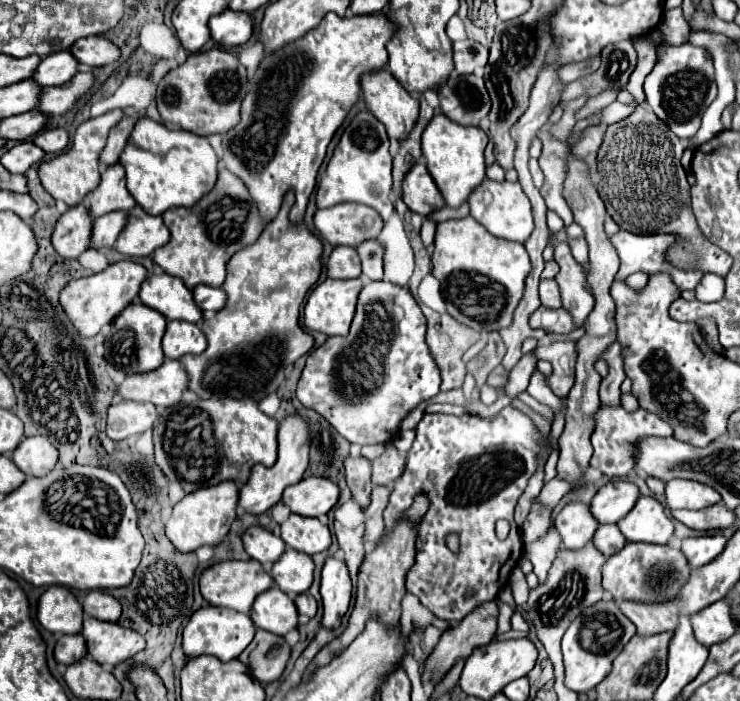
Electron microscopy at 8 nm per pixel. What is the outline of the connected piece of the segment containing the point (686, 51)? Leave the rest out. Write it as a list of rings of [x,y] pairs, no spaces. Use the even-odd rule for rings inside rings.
[[[690,43],[668,45],[658,51],[658,59],[644,83],[644,93],[648,105],[654,113],[680,137],[690,139],[698,129],[706,107],[716,99],[716,79],[714,65],[702,47]]]

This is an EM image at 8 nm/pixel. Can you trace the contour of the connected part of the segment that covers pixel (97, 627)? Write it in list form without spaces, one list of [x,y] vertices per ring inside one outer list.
[[[94,617],[84,619],[82,635],[90,657],[100,665],[114,667],[144,649],[144,639],[132,629],[124,629],[118,623],[98,621]]]

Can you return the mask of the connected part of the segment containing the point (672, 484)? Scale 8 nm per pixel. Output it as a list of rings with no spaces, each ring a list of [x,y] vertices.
[[[674,479],[666,483],[666,505],[670,509],[704,509],[720,503],[722,497],[698,481]]]

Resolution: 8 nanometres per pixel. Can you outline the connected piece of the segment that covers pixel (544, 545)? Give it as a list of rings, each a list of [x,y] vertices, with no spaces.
[[[548,529],[548,533],[542,539],[524,547],[524,557],[534,565],[534,573],[538,575],[540,583],[546,581],[546,573],[552,561],[556,559],[558,547],[560,547],[560,535],[556,533],[556,529]]]

